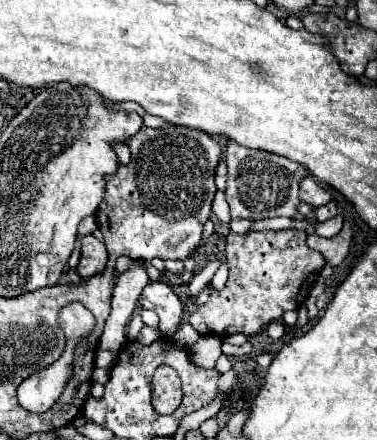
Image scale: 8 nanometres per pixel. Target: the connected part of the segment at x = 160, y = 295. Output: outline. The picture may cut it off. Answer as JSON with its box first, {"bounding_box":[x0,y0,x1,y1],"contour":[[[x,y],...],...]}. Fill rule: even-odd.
{"bounding_box":[139,281,185,337],"contour":[[[151,281],[143,289],[139,297],[139,305],[159,315],[159,331],[163,335],[171,337],[177,333],[183,313],[185,313],[185,305],[181,303],[181,299],[175,295],[175,291],[167,283]]]}

